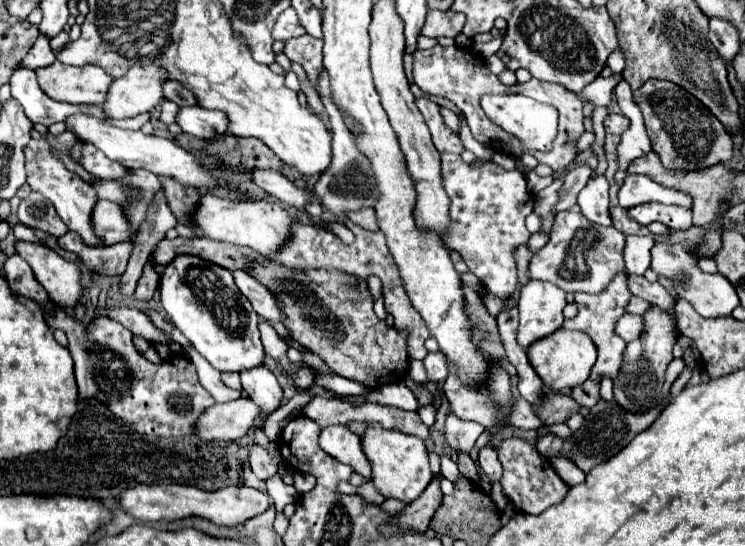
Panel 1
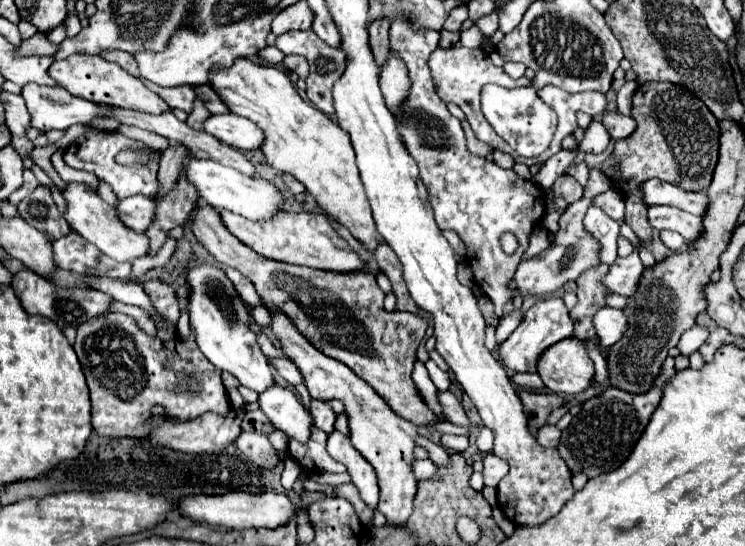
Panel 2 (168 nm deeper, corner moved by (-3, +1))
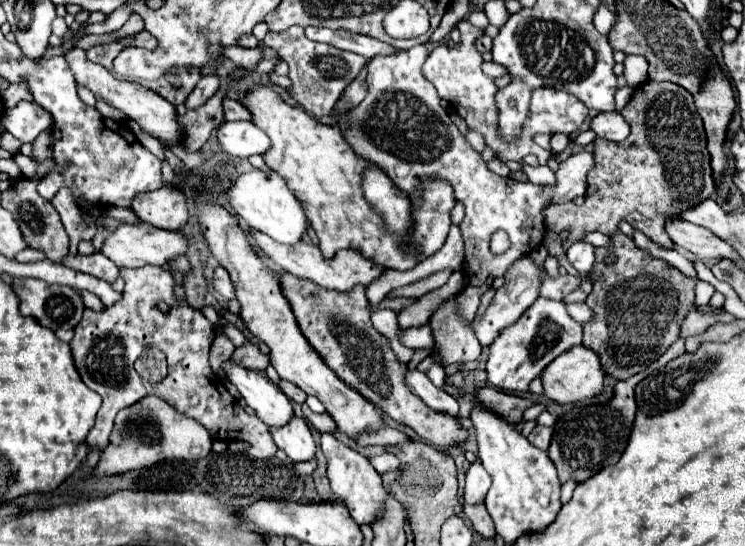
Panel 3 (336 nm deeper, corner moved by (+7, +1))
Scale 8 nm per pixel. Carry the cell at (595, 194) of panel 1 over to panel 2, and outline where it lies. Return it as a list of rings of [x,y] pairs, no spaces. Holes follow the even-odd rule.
[[[590,206],[584,218],[584,228],[600,242],[600,262],[612,264],[616,260],[616,240],[620,236],[620,226],[602,208]]]

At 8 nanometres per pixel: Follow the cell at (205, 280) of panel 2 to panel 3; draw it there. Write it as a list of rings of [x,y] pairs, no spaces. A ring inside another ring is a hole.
[[[228,360],[224,368],[228,380],[238,388],[246,404],[268,428],[282,428],[294,418],[290,400],[274,382],[270,382],[254,370],[246,370],[234,364],[232,360]]]

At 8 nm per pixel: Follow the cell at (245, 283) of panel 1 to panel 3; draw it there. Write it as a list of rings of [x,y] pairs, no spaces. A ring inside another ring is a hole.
[[[218,266],[218,268],[214,270],[212,286],[214,286],[214,290],[216,290],[220,296],[224,296],[226,300],[234,298],[234,286],[232,286],[230,276],[228,276],[228,272],[226,272],[224,268],[220,268],[220,266]]]

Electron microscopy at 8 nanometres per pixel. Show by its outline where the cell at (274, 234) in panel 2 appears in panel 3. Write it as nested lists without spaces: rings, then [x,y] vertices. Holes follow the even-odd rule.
[[[252,230],[254,238],[256,238],[256,244],[262,248],[262,252],[272,258],[280,268],[284,268],[286,272],[302,278],[302,280],[312,280],[314,284],[322,286],[322,288],[330,288],[330,290],[336,290],[336,292],[350,292],[354,286],[362,284],[362,286],[368,286],[370,282],[374,282],[376,278],[380,278],[380,274],[386,270],[384,266],[372,262],[372,260],[366,260],[360,252],[354,252],[354,250],[342,250],[338,252],[332,260],[324,258],[320,248],[314,246],[314,244],[308,244],[308,242],[298,242],[296,246],[286,246],[286,244],[278,244],[274,242],[270,236],[258,232],[258,230]]]

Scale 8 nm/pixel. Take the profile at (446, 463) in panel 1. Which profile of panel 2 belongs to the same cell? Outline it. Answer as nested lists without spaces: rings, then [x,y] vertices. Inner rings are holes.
[[[418,436],[418,438],[416,438],[416,444],[418,444],[418,446],[424,446],[424,448],[430,452],[430,460],[434,460],[438,466],[446,466],[446,464],[448,464],[450,452],[448,452],[444,446],[432,444],[432,442],[430,442],[428,438],[424,438],[424,436]]]

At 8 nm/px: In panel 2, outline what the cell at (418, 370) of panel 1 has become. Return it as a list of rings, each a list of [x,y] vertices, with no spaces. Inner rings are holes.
[[[428,360],[428,362],[426,362],[426,368],[428,368],[428,374],[430,374],[432,382],[436,384],[436,388],[438,388],[440,392],[448,390],[448,386],[450,386],[450,378],[448,378],[448,374],[442,372],[442,370],[434,364],[434,360]]]

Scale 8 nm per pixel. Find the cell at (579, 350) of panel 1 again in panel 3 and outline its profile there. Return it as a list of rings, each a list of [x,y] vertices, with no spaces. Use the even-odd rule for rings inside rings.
[[[576,346],[558,356],[548,368],[542,372],[542,382],[544,382],[544,394],[556,404],[572,404],[580,402],[592,396],[602,394],[604,390],[604,372],[602,364],[598,360],[598,354],[586,346]]]

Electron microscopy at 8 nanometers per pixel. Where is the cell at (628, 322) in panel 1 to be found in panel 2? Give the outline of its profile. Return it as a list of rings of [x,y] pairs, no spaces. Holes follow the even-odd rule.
[[[606,306],[594,316],[594,326],[600,336],[600,342],[604,346],[612,346],[620,340],[620,336],[624,334],[624,328],[628,328],[628,320],[624,320],[622,310]]]

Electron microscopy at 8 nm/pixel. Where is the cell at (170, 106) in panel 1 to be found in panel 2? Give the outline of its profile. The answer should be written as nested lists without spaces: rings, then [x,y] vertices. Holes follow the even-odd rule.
[[[150,84],[150,88],[172,108],[180,108],[184,112],[192,112],[192,104],[196,100],[196,94],[192,90],[192,86],[178,86],[178,88],[160,88],[160,86],[154,86]]]

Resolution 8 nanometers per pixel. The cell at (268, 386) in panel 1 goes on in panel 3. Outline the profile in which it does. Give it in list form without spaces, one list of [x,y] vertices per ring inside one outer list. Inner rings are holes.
[[[292,418],[284,428],[270,430],[276,446],[286,452],[292,462],[308,462],[316,458],[316,442],[304,418]]]

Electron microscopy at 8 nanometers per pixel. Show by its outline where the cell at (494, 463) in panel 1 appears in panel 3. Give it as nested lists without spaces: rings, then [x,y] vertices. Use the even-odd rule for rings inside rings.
[[[480,462],[470,464],[466,472],[466,494],[464,494],[466,504],[472,504],[472,506],[482,504],[488,488],[490,488],[490,474],[484,472]]]

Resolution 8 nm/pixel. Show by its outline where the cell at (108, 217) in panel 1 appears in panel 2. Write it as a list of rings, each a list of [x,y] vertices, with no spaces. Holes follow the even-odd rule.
[[[130,196],[130,198],[120,198],[116,204],[116,212],[124,226],[132,228],[134,232],[146,232],[150,226],[150,220],[156,212],[156,204],[152,196]]]

